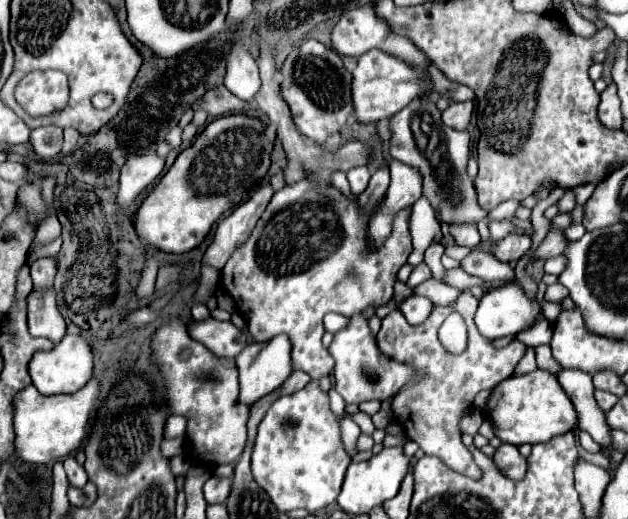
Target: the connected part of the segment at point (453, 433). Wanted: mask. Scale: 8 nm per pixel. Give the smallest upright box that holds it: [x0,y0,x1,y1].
[378,292,526,480]

